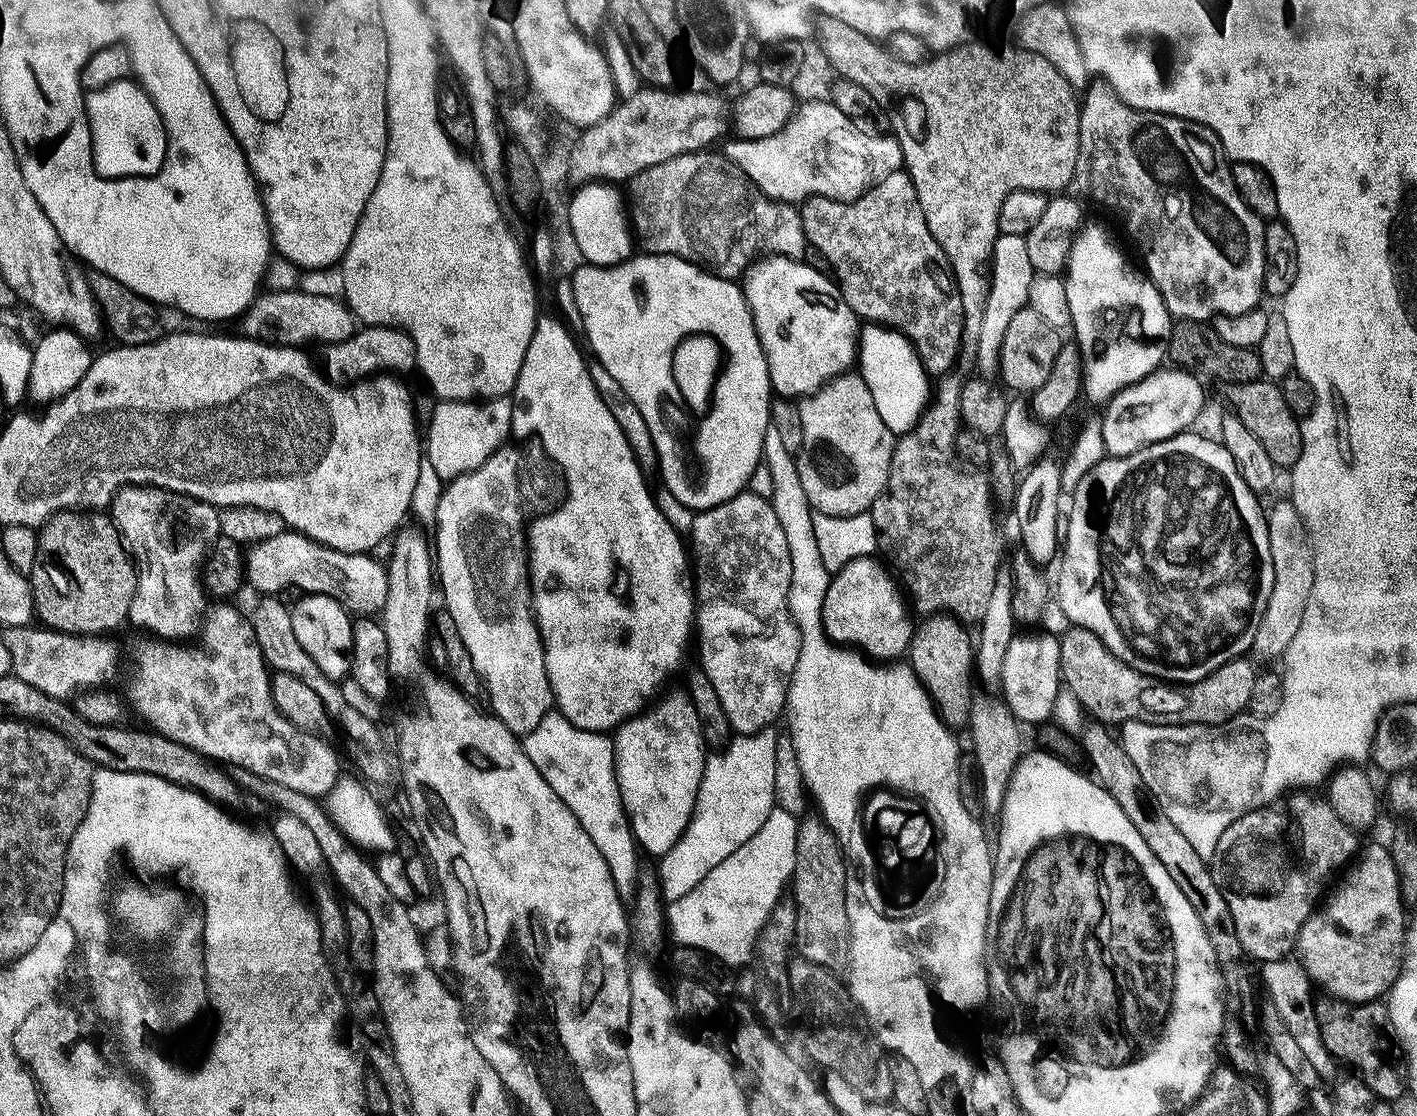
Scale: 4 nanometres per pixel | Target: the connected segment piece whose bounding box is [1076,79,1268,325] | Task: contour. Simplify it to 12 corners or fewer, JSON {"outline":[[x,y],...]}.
{"outline":[[1106,80],[1076,180],[1173,321],[1265,299],[1266,220],[1206,126]]}

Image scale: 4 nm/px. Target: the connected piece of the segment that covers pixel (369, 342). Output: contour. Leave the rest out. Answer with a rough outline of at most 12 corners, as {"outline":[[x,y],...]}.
{"outline":[[365,327],[324,356],[327,379],[351,386],[417,371],[414,338]]}

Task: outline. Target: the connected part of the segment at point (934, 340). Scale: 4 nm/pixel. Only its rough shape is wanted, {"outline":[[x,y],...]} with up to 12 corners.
{"outline":[[907,171],[800,208],[857,318],[955,369],[962,298]]}

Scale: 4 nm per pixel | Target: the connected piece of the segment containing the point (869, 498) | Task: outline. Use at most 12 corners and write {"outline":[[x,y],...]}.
{"outline":[[859,374],[799,401],[813,513],[871,513],[898,438]]}

